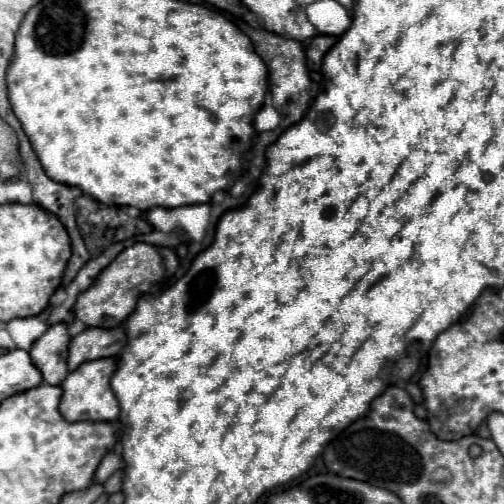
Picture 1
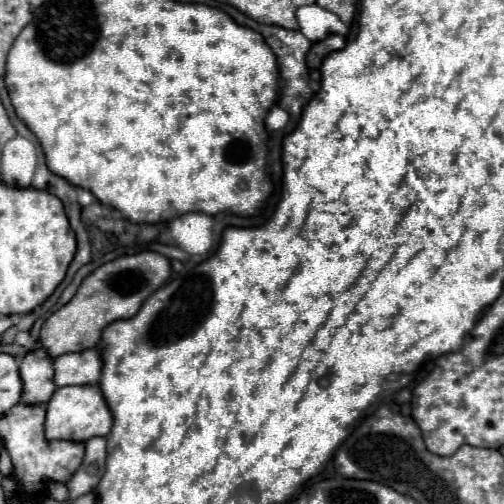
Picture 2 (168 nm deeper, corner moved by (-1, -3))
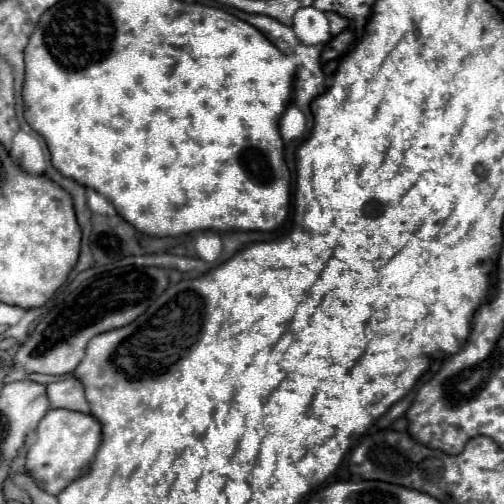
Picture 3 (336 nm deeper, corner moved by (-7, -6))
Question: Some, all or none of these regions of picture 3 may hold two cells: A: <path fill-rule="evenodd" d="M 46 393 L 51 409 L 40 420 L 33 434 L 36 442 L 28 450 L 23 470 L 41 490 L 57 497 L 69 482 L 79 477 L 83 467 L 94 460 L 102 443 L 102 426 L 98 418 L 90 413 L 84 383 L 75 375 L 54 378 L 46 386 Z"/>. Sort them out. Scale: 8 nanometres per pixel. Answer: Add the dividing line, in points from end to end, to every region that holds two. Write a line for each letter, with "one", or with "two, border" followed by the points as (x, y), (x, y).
A: two, border (51, 408), (65, 407), (89, 413)

